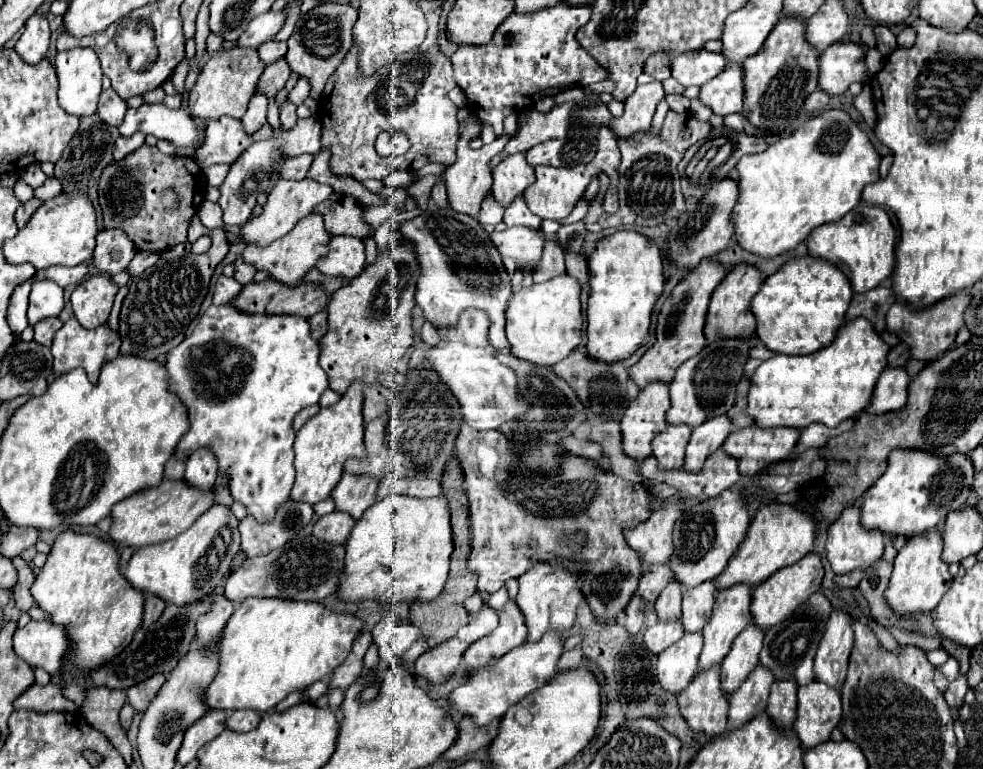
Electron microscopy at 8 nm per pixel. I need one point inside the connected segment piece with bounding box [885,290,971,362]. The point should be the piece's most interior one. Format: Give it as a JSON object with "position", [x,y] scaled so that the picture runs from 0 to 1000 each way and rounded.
{"position":[944,433]}

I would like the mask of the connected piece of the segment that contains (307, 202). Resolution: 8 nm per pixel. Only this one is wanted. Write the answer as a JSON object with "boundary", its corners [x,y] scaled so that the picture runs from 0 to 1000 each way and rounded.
{"boundary":[[[284,231],[282,239],[278,242],[278,247],[272,255],[272,265],[268,268],[268,278],[261,281],[261,283],[255,283],[243,299],[243,315],[247,315],[247,317],[261,317],[266,322],[274,320],[278,312],[290,307],[292,302],[296,302],[298,294],[306,283],[310,283],[312,278],[316,278],[316,273],[325,263],[329,263],[337,250],[339,250],[339,244],[335,239],[325,239],[325,237],[316,234],[316,231],[308,231],[308,234],[302,234],[302,237]]]}

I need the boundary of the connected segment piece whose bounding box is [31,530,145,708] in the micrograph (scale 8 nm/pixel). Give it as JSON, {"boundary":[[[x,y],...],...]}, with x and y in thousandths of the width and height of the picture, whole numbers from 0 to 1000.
{"boundary":[[[72,689],[64,692],[52,720],[48,723],[46,736],[38,746],[32,775],[38,788],[52,801],[56,811],[62,811],[70,830],[70,848],[64,856],[64,905],[84,918],[89,892],[82,889],[82,876],[91,876],[113,861],[123,850],[145,809],[145,772],[135,767],[131,757],[121,744],[121,720],[115,705],[101,702],[91,694],[76,694]]]}

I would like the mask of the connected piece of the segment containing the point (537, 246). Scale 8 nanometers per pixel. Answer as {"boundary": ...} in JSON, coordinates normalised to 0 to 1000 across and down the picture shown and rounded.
{"boundary":[[[520,294],[512,302],[499,302],[497,309],[510,333],[518,333],[534,346],[544,346],[550,338],[554,312],[548,307],[548,299]]]}

